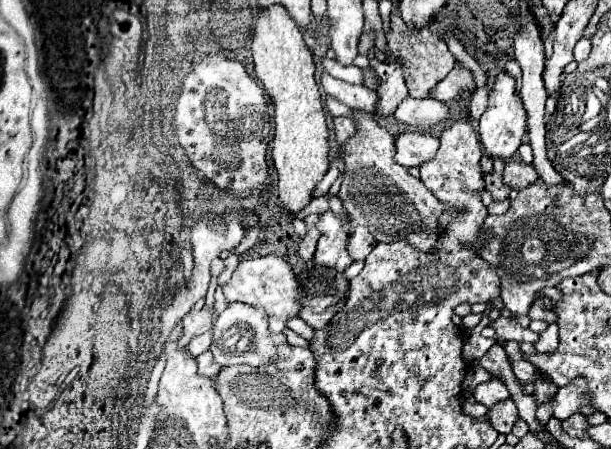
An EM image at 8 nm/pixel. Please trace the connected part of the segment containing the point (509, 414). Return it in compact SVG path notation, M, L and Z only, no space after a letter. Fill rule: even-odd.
M505 399L501 403L495 403L489 411L487 411L487 423L497 431L497 433L511 433L511 427L515 423L515 419L519 417L515 401L513 399Z

